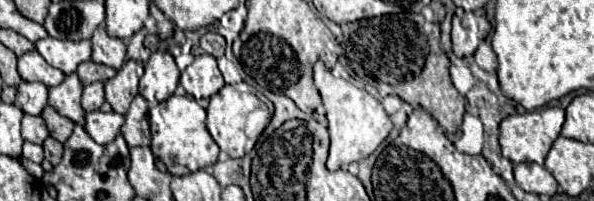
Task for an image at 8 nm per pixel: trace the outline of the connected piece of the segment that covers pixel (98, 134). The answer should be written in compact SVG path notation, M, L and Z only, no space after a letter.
M90 112L86 114L86 132L98 142L98 144L108 144L112 142L112 138L120 136L122 132L122 126L124 126L124 116L118 114L118 112Z

